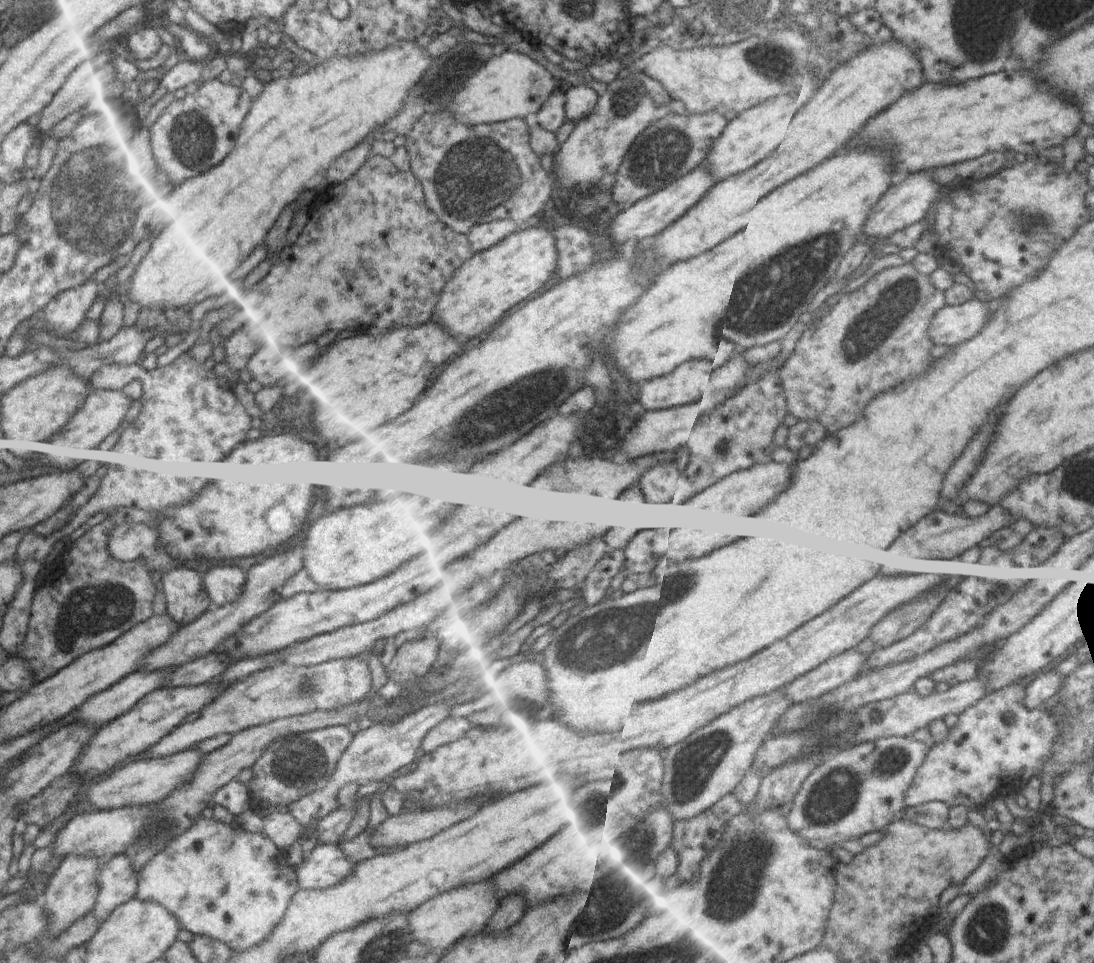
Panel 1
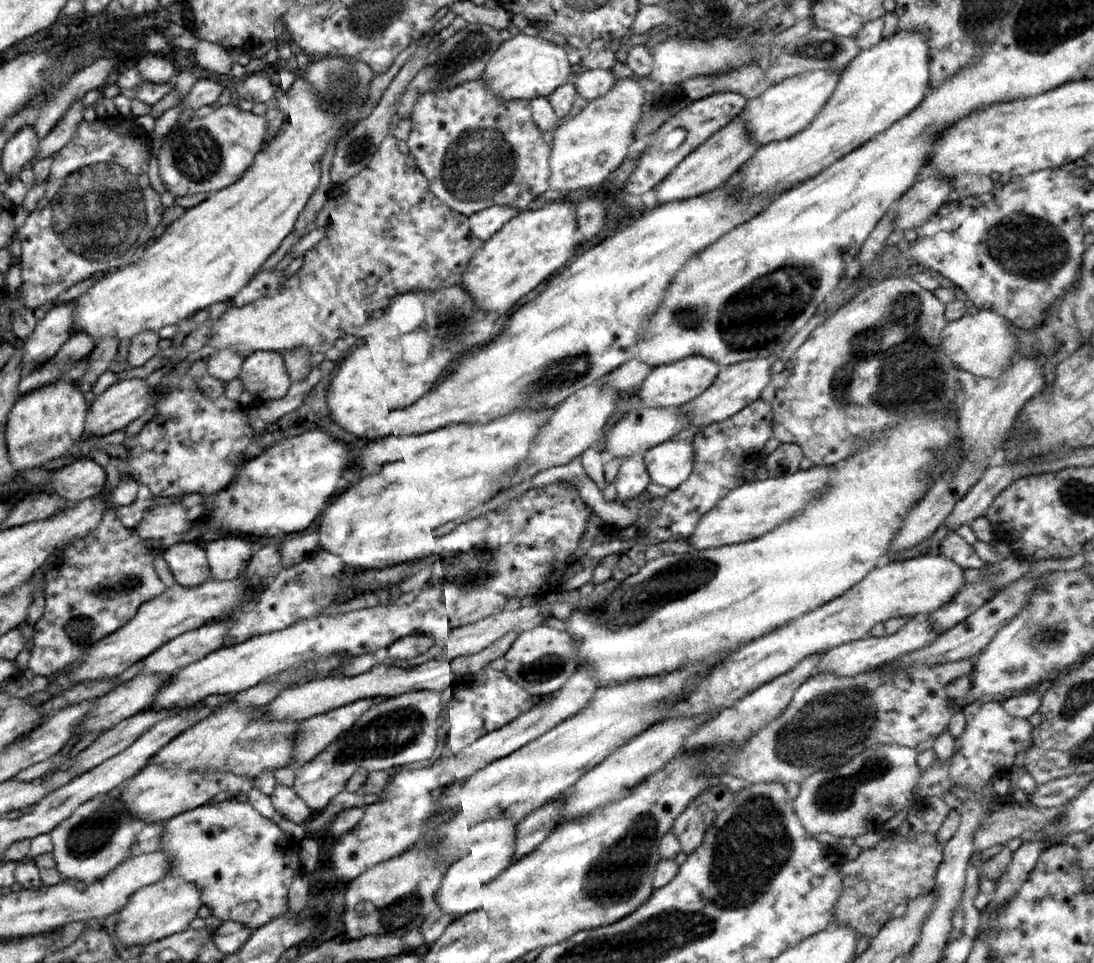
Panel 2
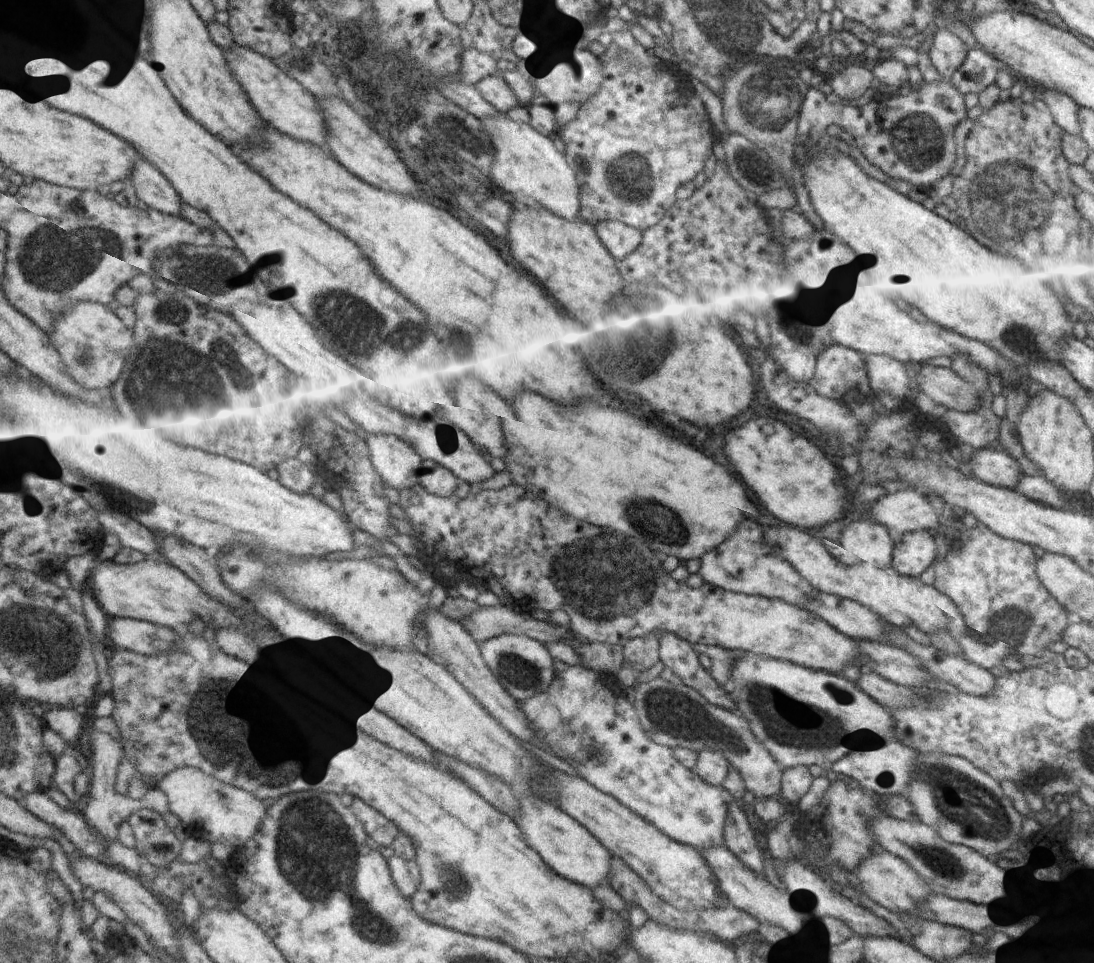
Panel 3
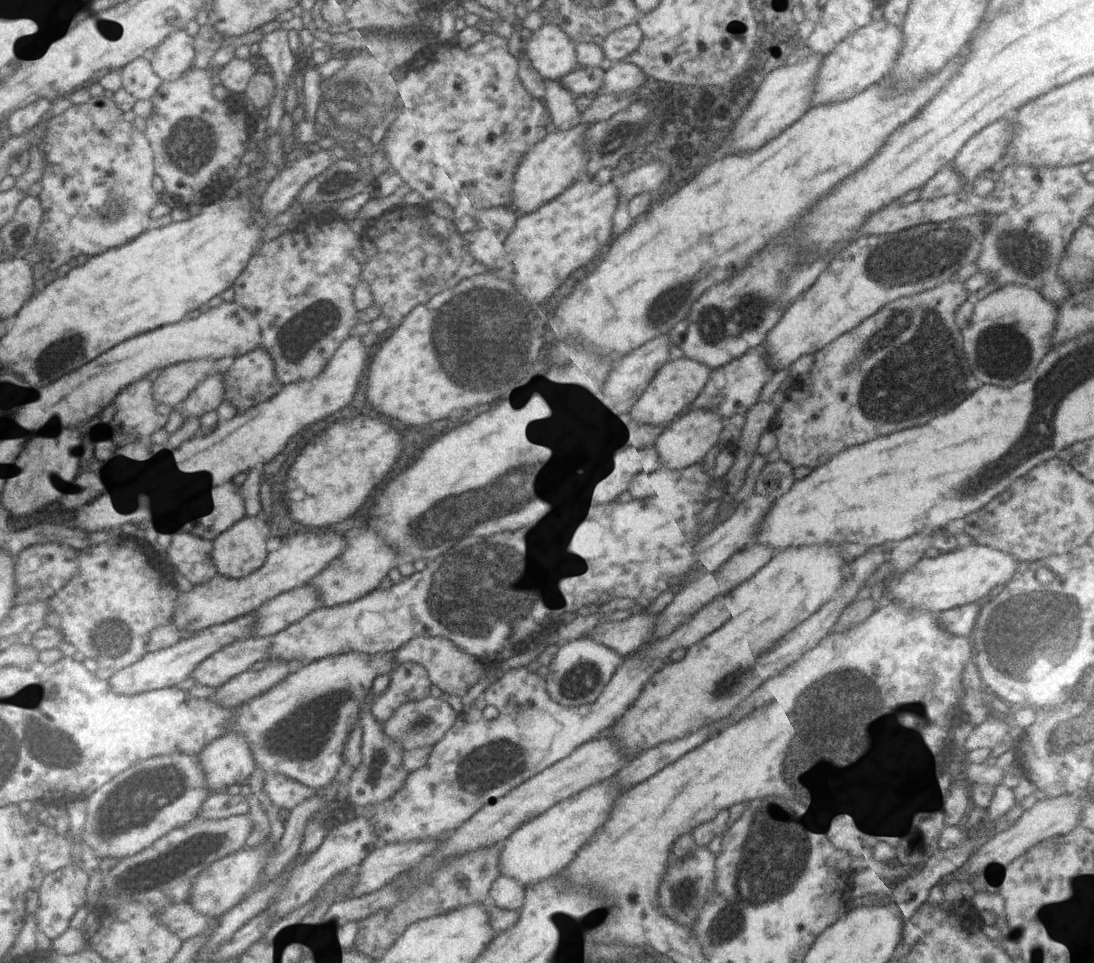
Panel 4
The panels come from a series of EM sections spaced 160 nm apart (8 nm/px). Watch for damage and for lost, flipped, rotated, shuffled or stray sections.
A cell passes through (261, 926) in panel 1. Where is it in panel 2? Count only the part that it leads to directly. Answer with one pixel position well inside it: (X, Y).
(236, 857)

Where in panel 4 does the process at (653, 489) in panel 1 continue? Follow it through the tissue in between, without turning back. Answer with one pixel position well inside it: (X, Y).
(684, 443)

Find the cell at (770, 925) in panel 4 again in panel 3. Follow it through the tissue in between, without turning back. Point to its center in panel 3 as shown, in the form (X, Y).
(327, 902)

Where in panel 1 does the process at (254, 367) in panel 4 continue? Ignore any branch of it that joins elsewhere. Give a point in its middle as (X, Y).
(269, 365)

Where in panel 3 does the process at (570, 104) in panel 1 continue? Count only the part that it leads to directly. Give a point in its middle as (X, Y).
(495, 92)

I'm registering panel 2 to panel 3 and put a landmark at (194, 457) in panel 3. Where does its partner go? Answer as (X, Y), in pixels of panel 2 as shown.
(880, 450)

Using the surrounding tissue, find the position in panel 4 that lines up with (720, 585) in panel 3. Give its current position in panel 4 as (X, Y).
(363, 597)

